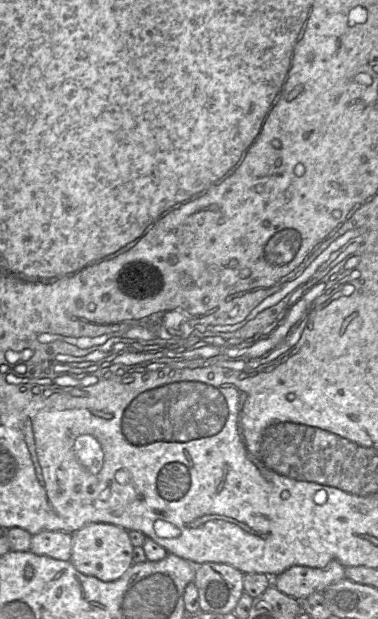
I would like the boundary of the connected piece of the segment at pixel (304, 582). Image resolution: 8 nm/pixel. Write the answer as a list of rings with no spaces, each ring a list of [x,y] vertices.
[[[331,561],[322,568],[295,565],[272,577],[274,585],[282,593],[301,600],[314,592],[322,592],[329,585],[346,578],[345,567]]]

